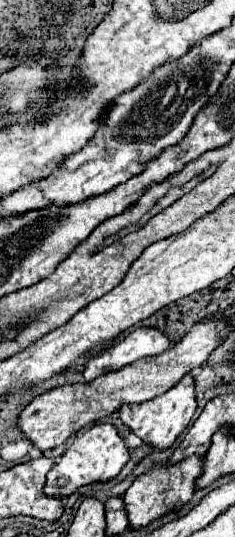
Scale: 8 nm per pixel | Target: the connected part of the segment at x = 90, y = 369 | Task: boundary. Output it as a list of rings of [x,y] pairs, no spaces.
[[[138,327],[138,329],[130,331],[128,337],[106,347],[100,355],[88,359],[84,365],[84,379],[94,381],[102,373],[116,371],[142,357],[160,355],[168,347],[170,347],[170,341],[162,331],[158,331],[154,327]]]

